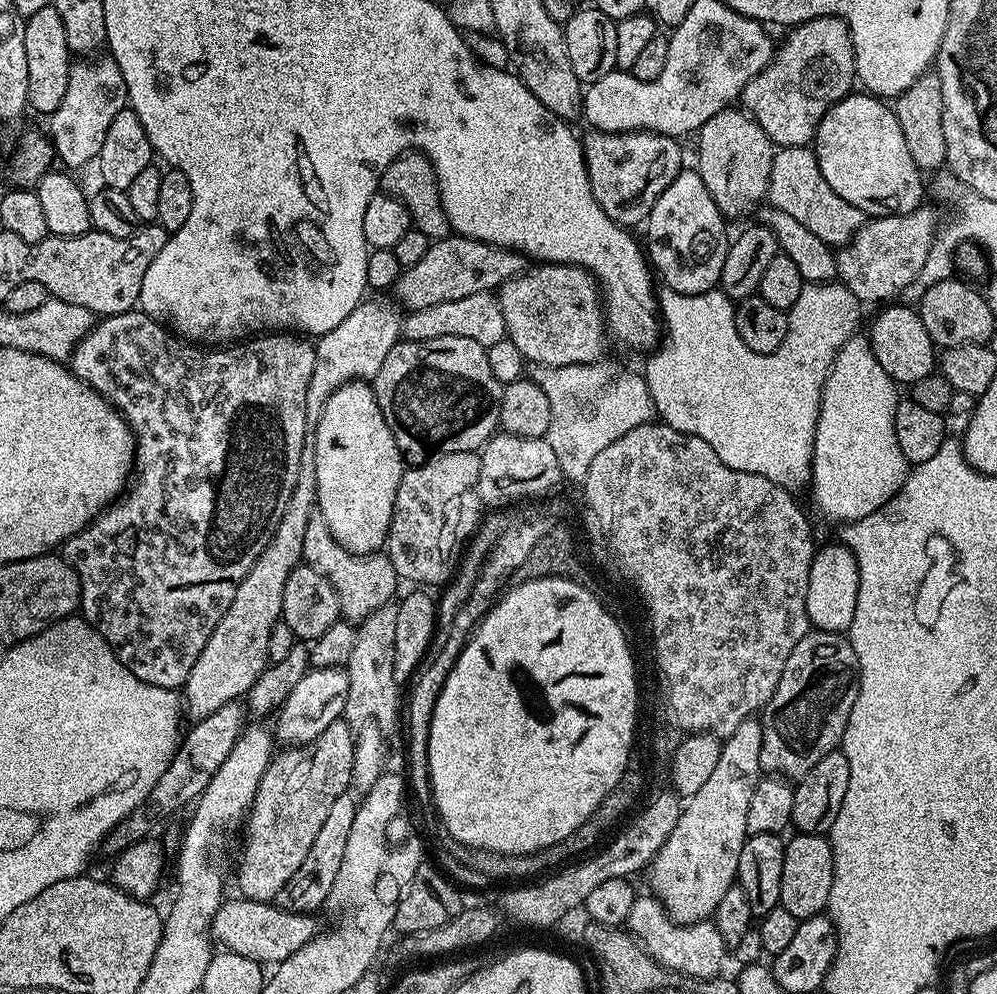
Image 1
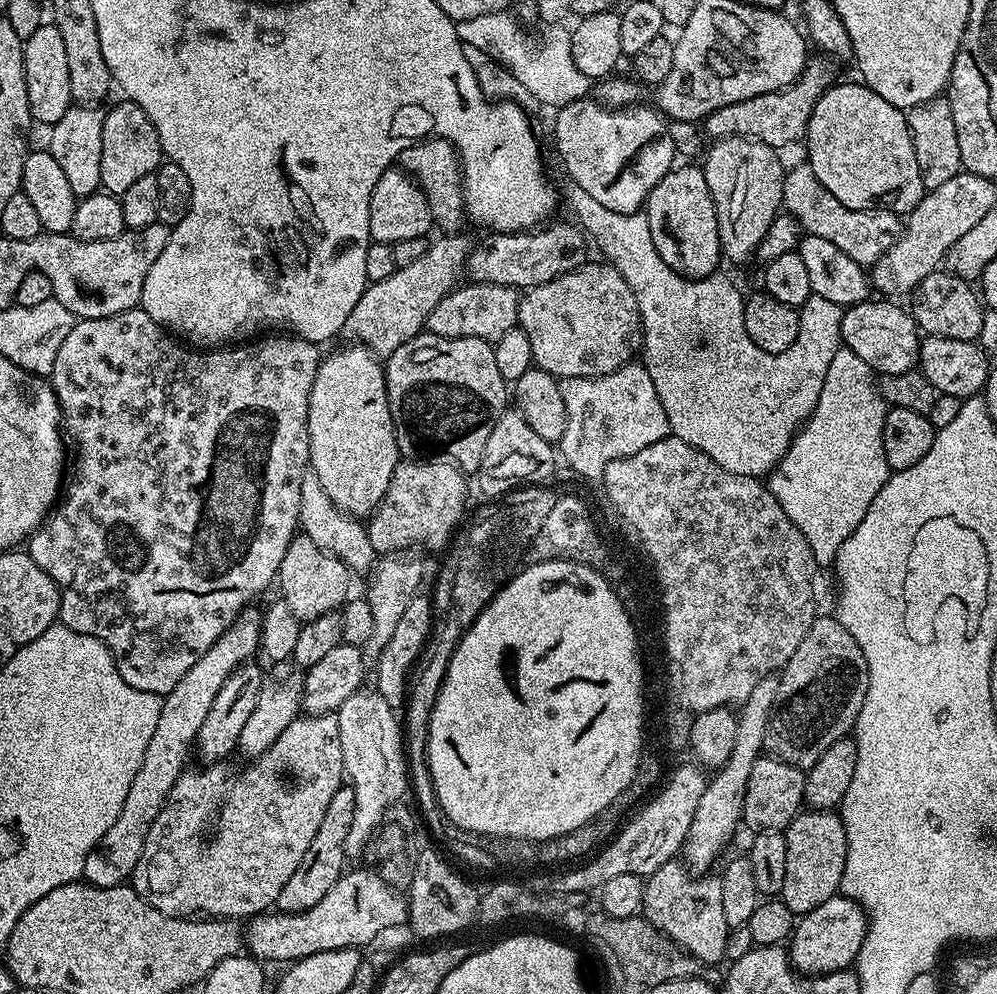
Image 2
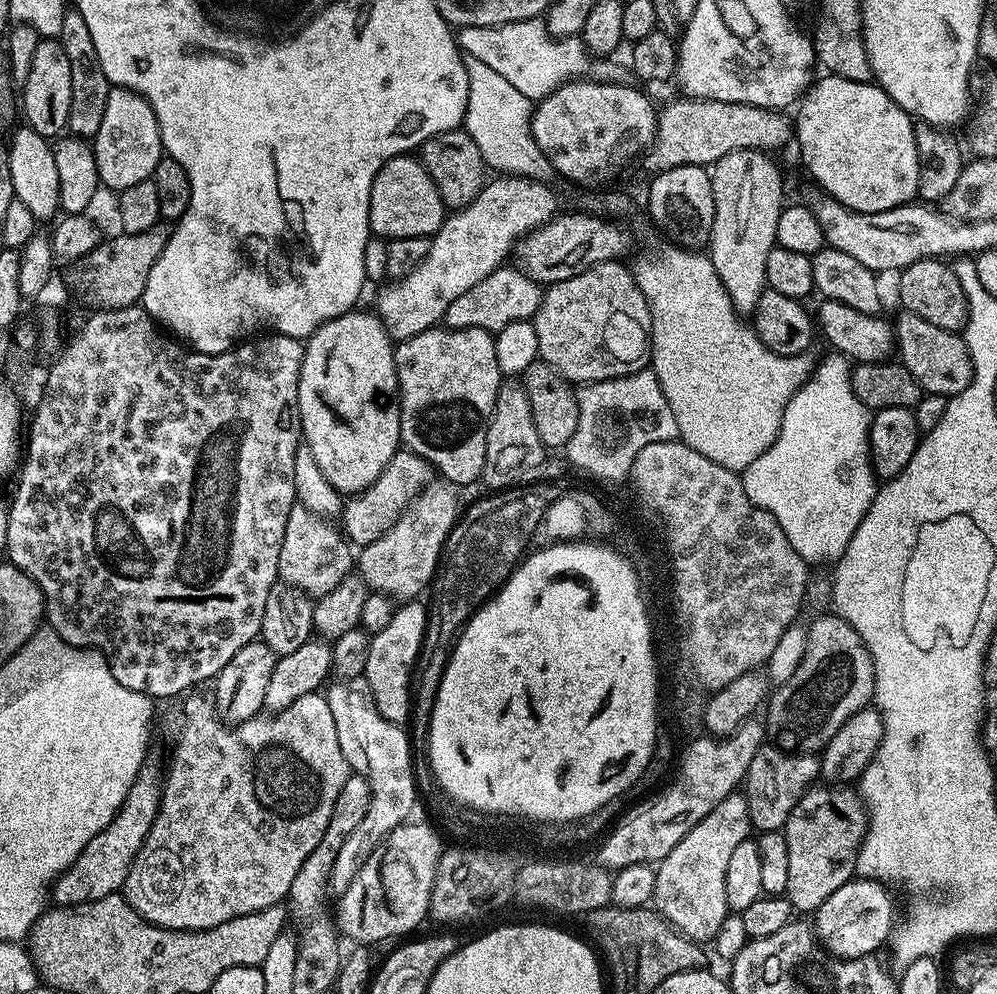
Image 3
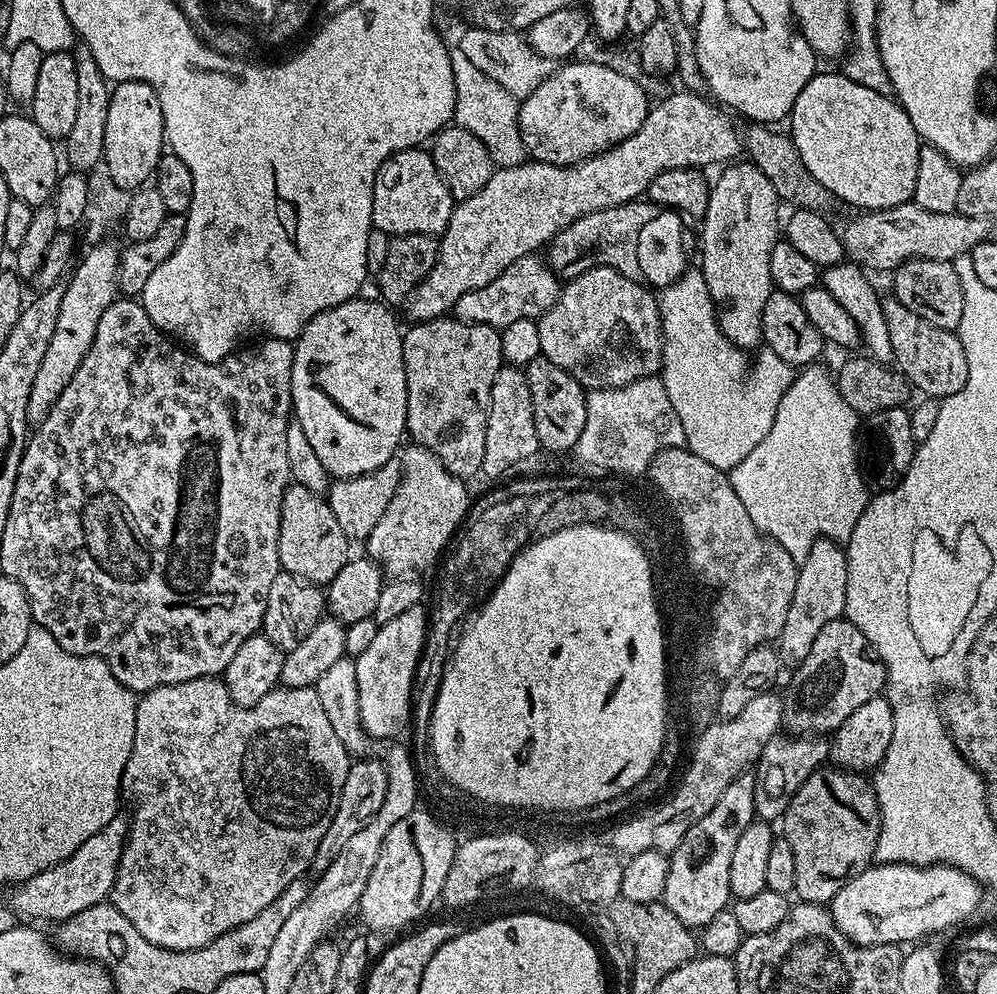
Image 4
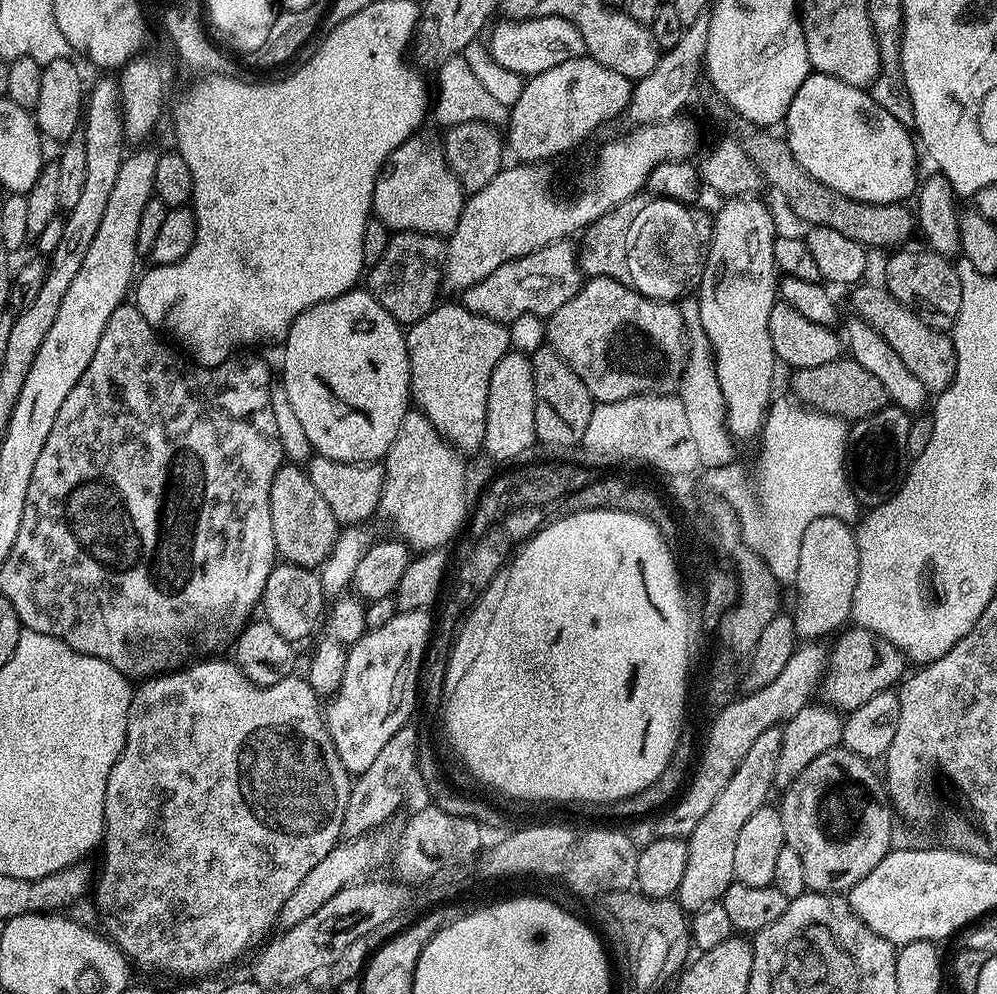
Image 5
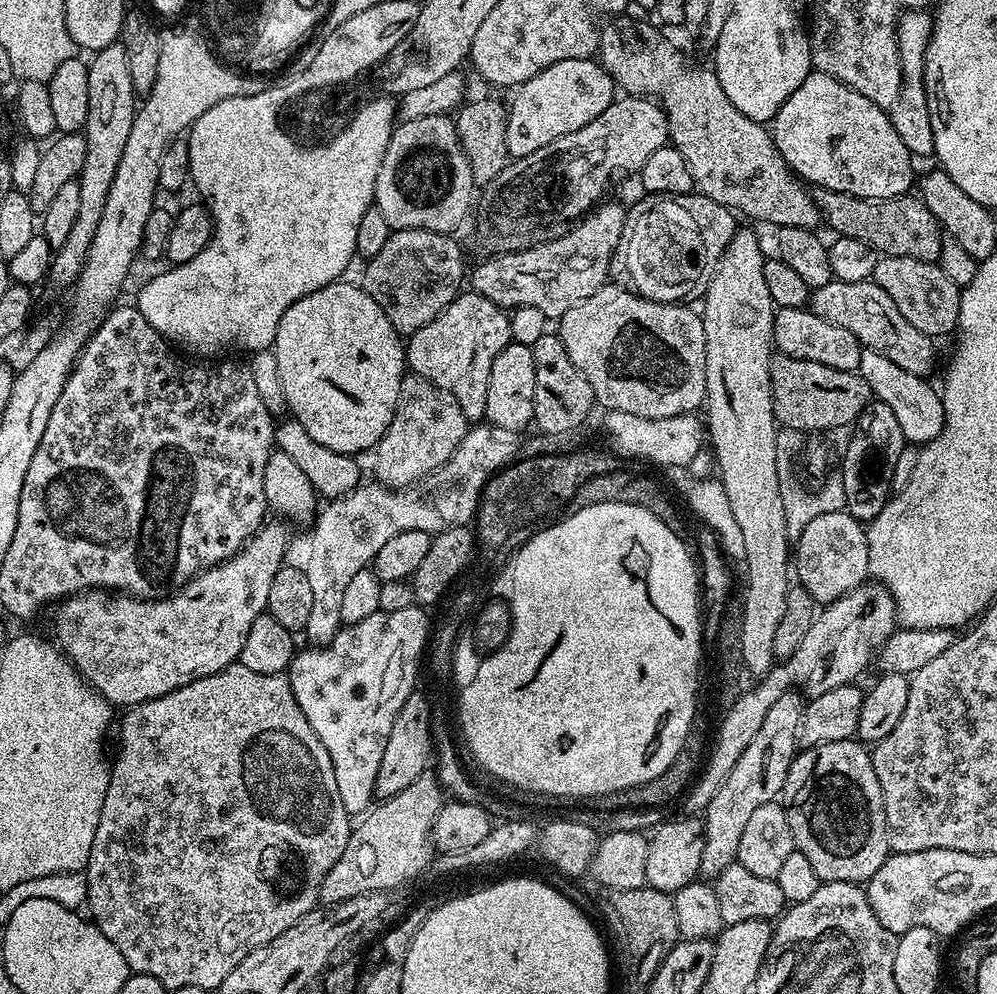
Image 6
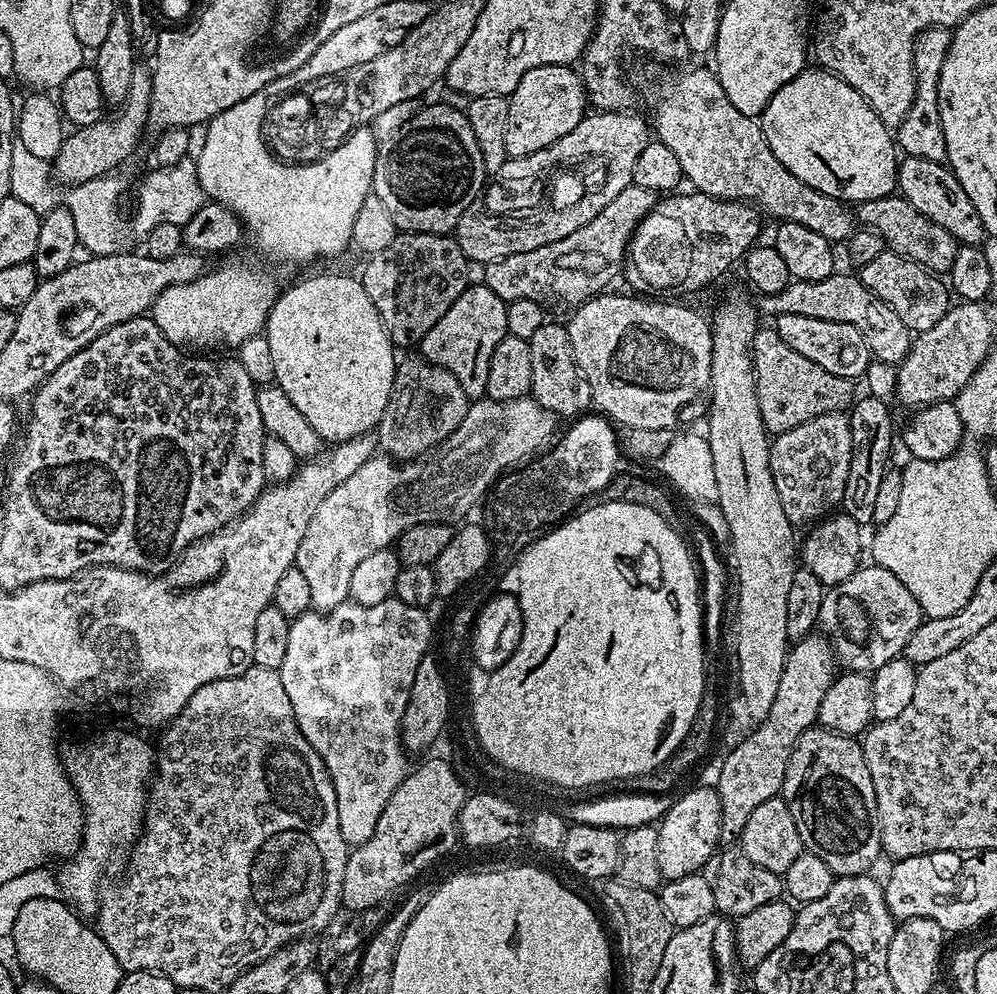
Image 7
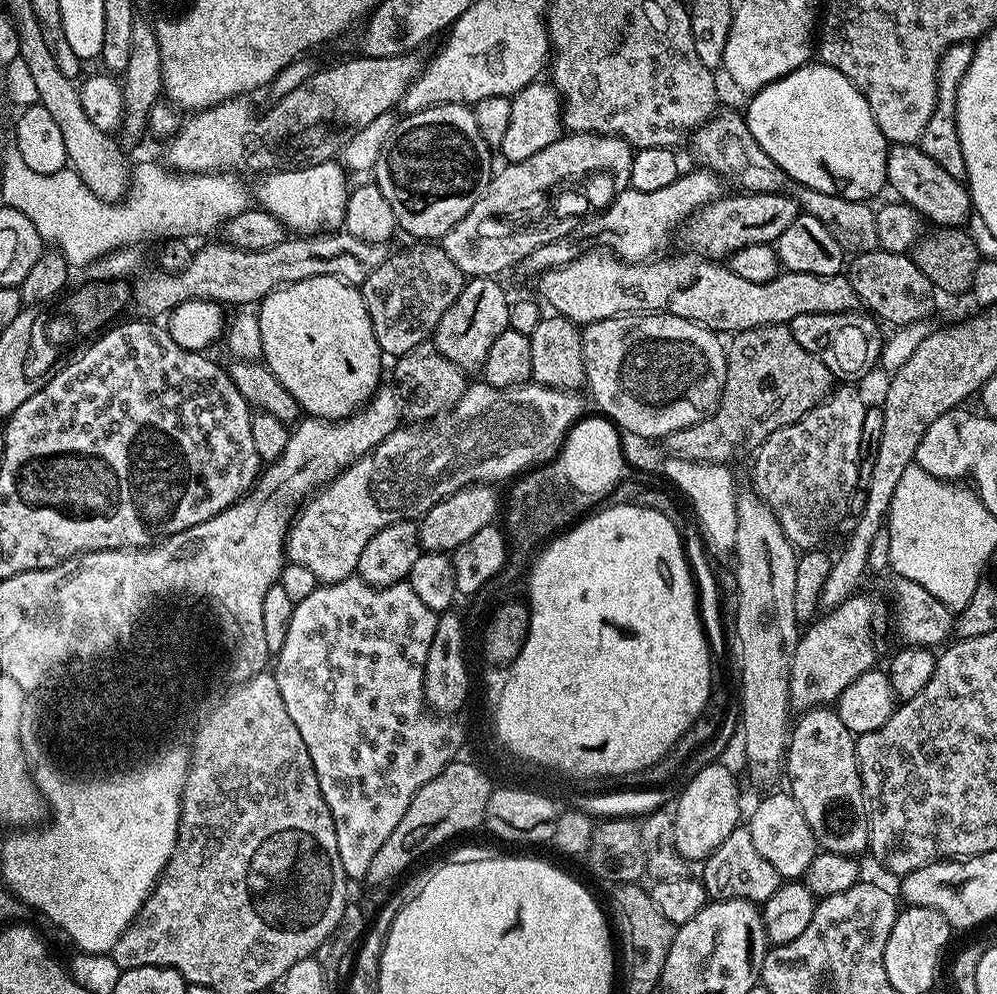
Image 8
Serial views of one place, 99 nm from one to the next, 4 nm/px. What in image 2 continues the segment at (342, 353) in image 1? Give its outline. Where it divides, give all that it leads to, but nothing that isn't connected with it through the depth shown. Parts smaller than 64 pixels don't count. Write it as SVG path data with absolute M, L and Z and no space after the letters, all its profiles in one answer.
M444 234L441 240L433 239L428 245L428 252L418 258L411 266L396 268L390 278L382 278L382 282L371 282L365 287L362 298L354 305L354 310L344 323L343 335L359 342L367 351L377 357L386 358L402 342L410 342L410 338L425 331L430 310L442 302L453 288L457 287L456 275L461 275L467 265L470 243L464 234Z

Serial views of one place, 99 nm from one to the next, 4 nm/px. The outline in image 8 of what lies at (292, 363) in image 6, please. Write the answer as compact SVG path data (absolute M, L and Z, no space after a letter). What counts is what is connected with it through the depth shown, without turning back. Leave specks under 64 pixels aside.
M329 276L286 284L260 301L258 315L262 326L263 363L268 365L274 378L294 394L297 405L308 416L317 416L319 420L347 420L381 387L382 353L378 338L374 338L374 326L370 326L364 293L357 285L345 284L343 280Z

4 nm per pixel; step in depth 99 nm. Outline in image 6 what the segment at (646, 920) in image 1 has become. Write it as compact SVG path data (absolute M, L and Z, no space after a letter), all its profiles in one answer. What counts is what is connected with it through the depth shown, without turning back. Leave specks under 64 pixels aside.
M793 690L782 694L766 718L762 726L758 726L758 734L750 741L750 746L742 750L742 758L734 762L734 770L726 774L726 782L718 786L718 794L710 798L708 807L702 813L704 821L704 845L702 846L702 866L700 876L714 878L726 870L726 866L736 863L738 842L742 838L742 830L750 814L758 810L758 806L773 803L783 793L788 767L792 764L798 751L800 739L800 719L804 713L806 700L799 691Z

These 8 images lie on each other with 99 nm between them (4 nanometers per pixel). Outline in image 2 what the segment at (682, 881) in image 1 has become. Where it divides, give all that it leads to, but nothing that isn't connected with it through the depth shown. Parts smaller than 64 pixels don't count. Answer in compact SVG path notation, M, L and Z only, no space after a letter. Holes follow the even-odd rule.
M770 675L758 686L754 686L754 694L739 705L736 721L738 735L734 741L734 750L730 758L721 768L715 769L709 779L706 790L702 794L702 802L698 802L698 810L694 812L694 822L690 822L690 830L684 839L682 860L689 869L708 870L712 863L724 852L724 847L732 840L732 835L742 824L744 799L746 798L746 782L750 782L750 770L754 762L765 751L764 739L772 713L772 703L778 694L779 679ZM716 776L716 777L715 777Z

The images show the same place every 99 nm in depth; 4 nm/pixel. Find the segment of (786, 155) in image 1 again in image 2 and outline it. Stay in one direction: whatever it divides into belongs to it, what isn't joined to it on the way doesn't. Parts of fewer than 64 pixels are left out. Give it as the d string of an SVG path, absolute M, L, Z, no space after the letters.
M800 162L787 169L782 208L787 215L796 217L807 235L827 238L829 242L834 242L834 246L838 246L838 250L850 254L854 262L865 266L875 264L879 256L896 241L902 228L897 213L885 208L854 210L850 206L842 206L842 202L838 202L838 198L834 198L834 194L830 194L830 190L826 190L822 182L818 182L814 170L806 162Z

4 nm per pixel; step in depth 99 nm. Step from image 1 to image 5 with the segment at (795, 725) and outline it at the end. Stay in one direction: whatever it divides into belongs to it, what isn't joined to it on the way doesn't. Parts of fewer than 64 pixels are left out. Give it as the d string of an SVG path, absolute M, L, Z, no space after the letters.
M852 626L841 631L835 637L835 640L836 645L831 645L828 654L828 671L822 681L823 703L847 714L853 712L858 706L862 706L862 702L874 698L874 694L895 689L901 683L902 677L905 675L904 664L906 665L906 657L889 640L883 640L881 636L875 636L867 628L859 626Z

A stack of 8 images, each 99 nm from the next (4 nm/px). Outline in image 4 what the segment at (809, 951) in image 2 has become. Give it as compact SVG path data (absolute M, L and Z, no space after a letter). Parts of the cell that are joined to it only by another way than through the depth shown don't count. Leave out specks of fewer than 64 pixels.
M873 863L864 872L857 872L851 880L847 880L834 894L830 901L830 911L840 933L853 944L874 946L875 944L907 945L907 940L920 942L923 936L931 932L942 932L952 928L955 924L972 916L980 904L981 884L970 874L949 864L929 864L917 866L915 864L881 864Z

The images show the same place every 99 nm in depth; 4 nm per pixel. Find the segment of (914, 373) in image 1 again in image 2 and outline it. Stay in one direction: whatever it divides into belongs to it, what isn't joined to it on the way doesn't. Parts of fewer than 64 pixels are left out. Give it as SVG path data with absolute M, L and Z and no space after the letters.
M869 298L844 308L840 338L843 347L854 350L862 362L866 362L873 372L880 376L911 372L920 359L922 333L916 327L916 319L907 307L899 308L899 303L888 298Z

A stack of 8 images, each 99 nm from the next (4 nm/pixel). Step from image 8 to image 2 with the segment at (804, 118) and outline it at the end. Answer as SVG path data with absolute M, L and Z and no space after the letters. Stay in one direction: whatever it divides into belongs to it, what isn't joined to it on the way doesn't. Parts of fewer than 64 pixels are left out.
M837 82L825 90L822 98L818 98L818 102L810 114L810 122L808 123L808 131L806 133L807 144L808 156L806 156L806 163L814 170L818 182L822 182L822 186L826 186L826 190L830 190L830 194L834 194L834 198L838 198L838 202L842 202L842 206L850 206L854 210L885 208L897 214L907 214L913 212L918 206L920 199L924 197L926 189L922 182L922 174L918 170L918 158L914 158L914 142L910 138L907 115L890 102L886 102L886 98L874 94L874 90L870 90L867 84L863 82L857 82L857 84Z

